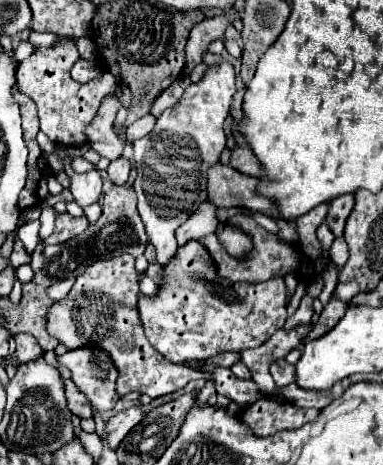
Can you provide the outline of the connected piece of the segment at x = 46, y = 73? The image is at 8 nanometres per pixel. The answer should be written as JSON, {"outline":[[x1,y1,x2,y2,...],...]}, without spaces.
{"outline":[[59,38,59,42,51,48,37,48,29,58,21,60,19,66,17,66,17,86,19,86,19,92,27,98,31,98,35,104,37,104,37,110,39,110,39,120,41,120,41,130,49,136,51,142,59,144,59,146,67,146,67,148,81,148,83,144,87,144,87,126,91,126,101,102,109,96,109,94,115,94,119,83,110,72,103,72,95,79,81,84,81,82,75,82,71,78,71,68,73,64,79,60,79,52,77,52,77,46,75,46,75,40,73,38]]}

